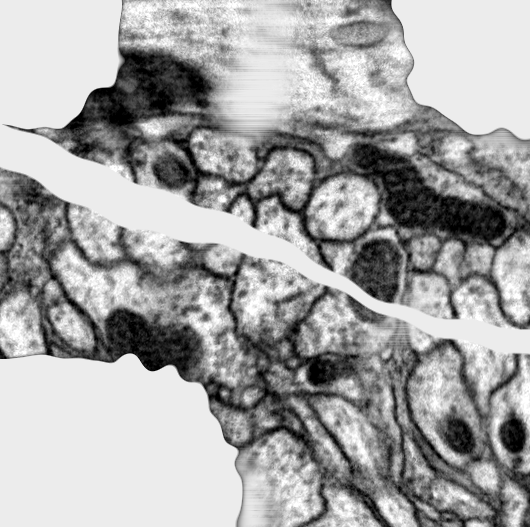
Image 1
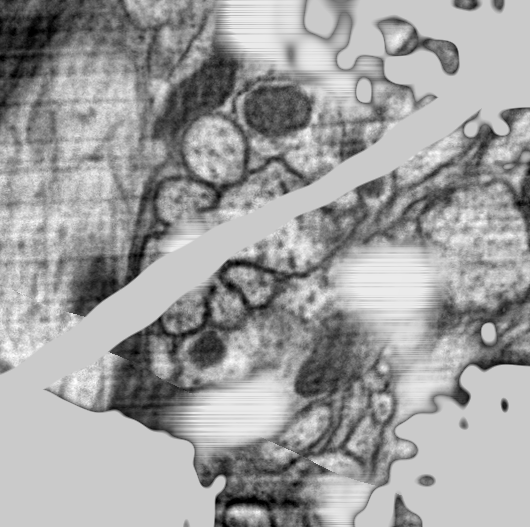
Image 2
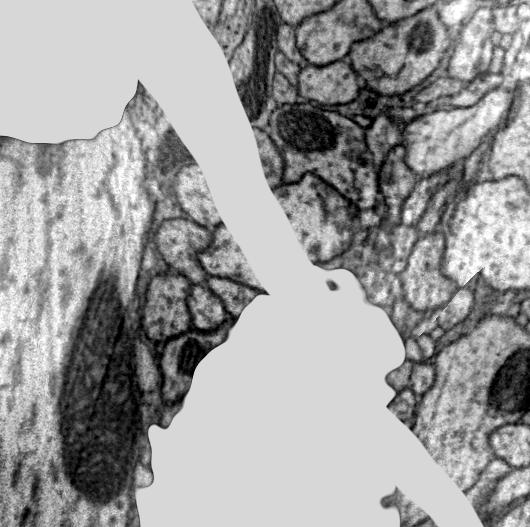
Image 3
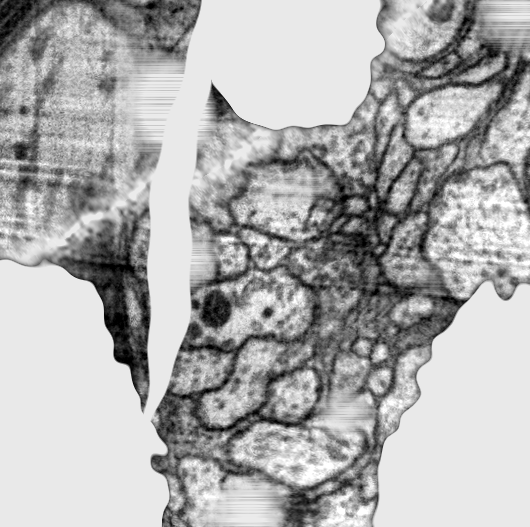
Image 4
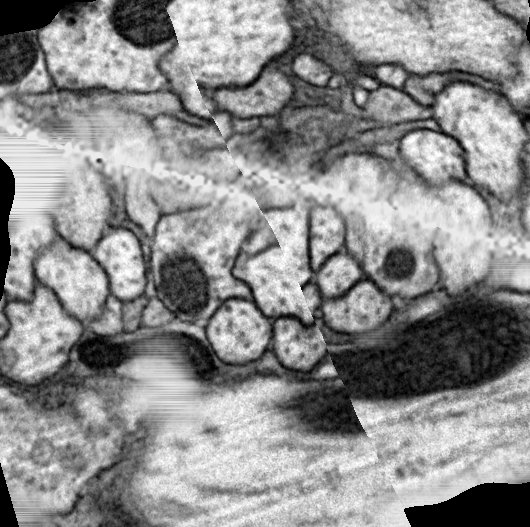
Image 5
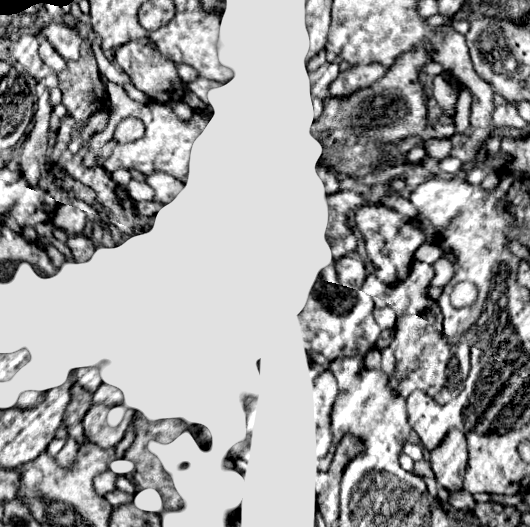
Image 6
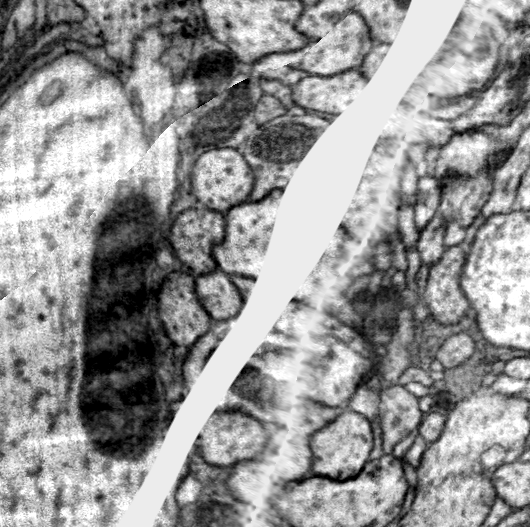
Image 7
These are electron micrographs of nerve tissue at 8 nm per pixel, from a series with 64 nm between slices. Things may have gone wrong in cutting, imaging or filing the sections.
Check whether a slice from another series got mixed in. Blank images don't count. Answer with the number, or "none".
6

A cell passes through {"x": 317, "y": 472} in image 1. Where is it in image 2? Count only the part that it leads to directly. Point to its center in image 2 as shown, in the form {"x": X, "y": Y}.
{"x": 479, "y": 255}

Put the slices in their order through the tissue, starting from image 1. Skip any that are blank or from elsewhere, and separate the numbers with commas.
1, 2, 3, 4, 5, 7

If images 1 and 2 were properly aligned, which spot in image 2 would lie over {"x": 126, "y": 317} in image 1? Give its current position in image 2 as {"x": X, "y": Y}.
{"x": 303, "y": 376}

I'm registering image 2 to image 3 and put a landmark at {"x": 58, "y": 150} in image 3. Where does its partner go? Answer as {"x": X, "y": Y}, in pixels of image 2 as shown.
{"x": 55, "y": 113}

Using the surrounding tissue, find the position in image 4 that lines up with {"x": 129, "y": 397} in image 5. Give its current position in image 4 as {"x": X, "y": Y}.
{"x": 173, "y": 17}

